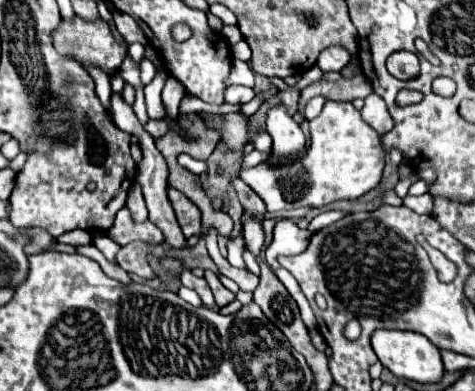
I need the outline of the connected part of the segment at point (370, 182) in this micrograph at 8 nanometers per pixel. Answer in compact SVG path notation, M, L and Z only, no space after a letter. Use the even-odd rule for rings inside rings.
M326 101L322 113L310 121L310 133L310 149L298 161L284 167L270 167L268 163L262 163L254 169L240 169L242 181L266 203L268 213L288 211L308 203L324 207L332 201L356 199L378 185L384 171L380 135L350 103Z

